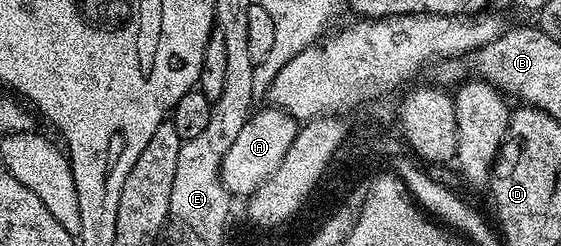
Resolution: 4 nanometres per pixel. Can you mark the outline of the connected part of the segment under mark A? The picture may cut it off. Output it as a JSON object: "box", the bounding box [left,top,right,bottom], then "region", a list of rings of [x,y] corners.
{"box":[221,106,298,198],"region":[[[265,106],[262,112],[254,111],[223,158],[221,183],[226,190],[234,197],[241,198],[248,197],[250,192],[254,192],[276,170],[279,162],[283,162],[291,142],[295,142],[298,127],[298,121],[283,108]]]}

